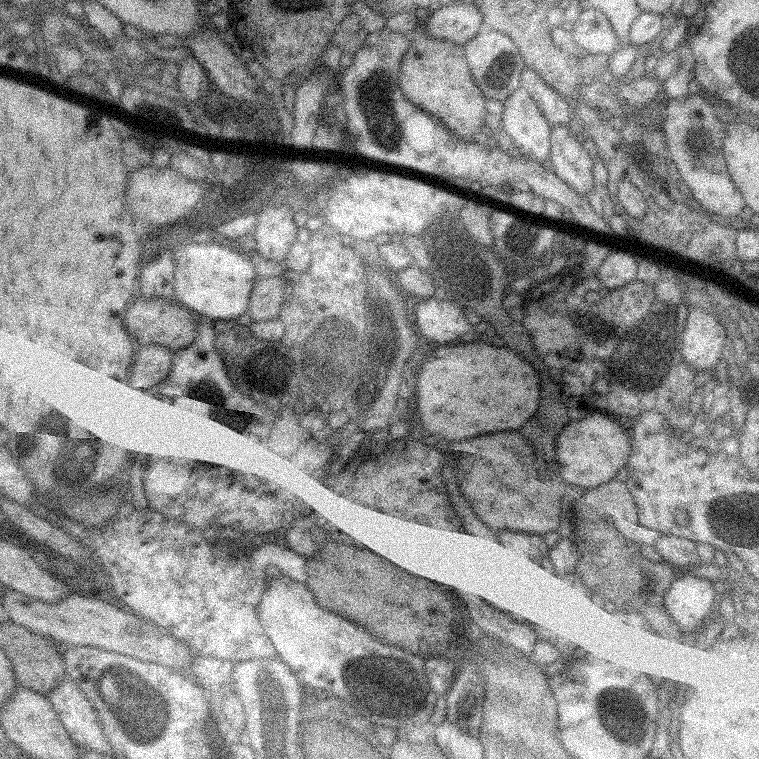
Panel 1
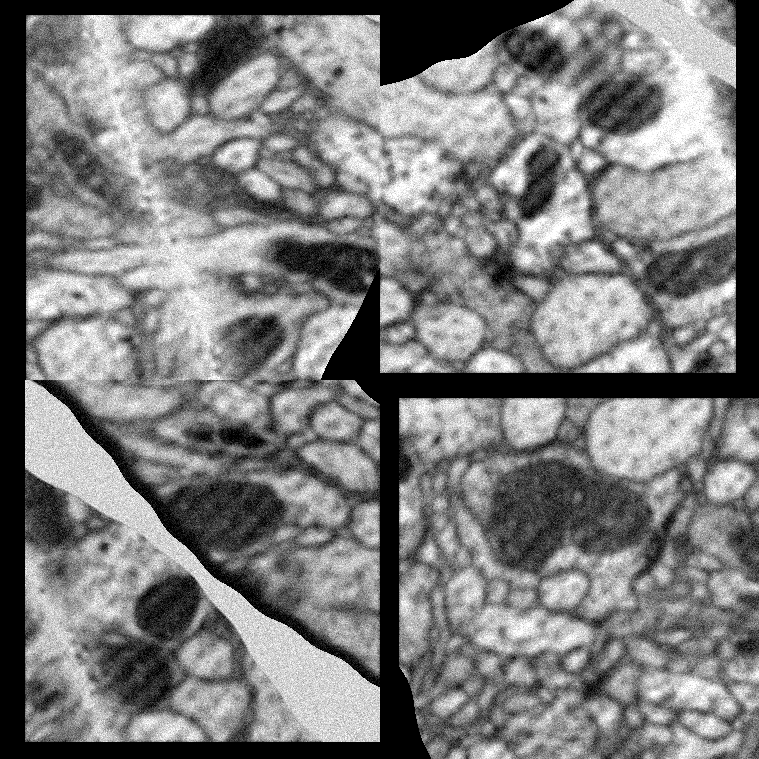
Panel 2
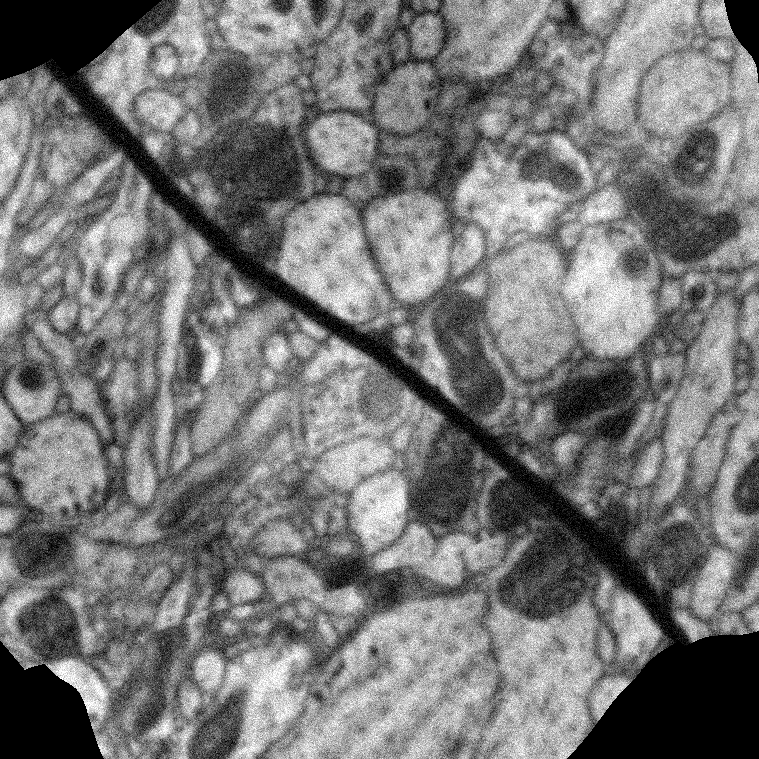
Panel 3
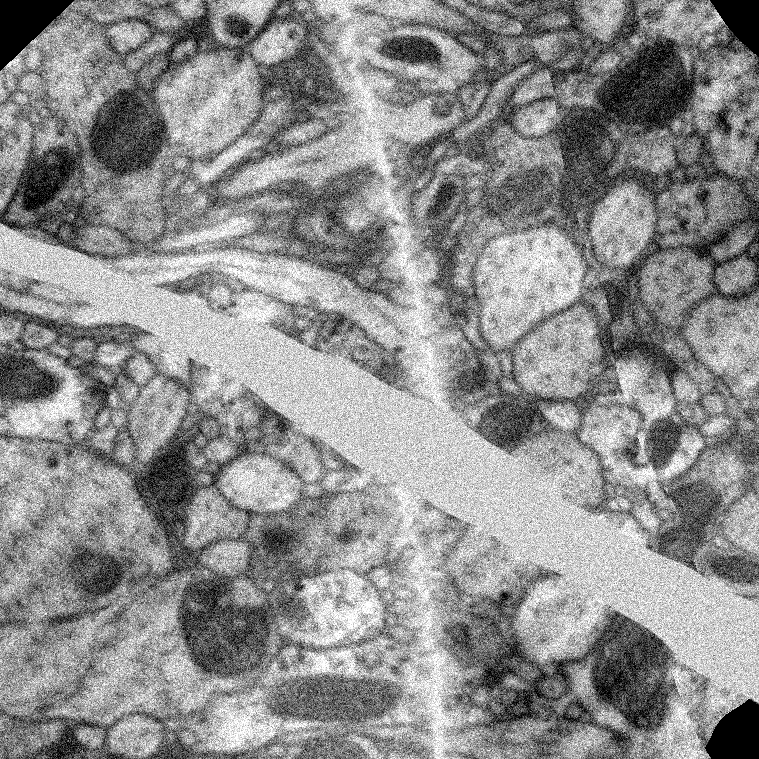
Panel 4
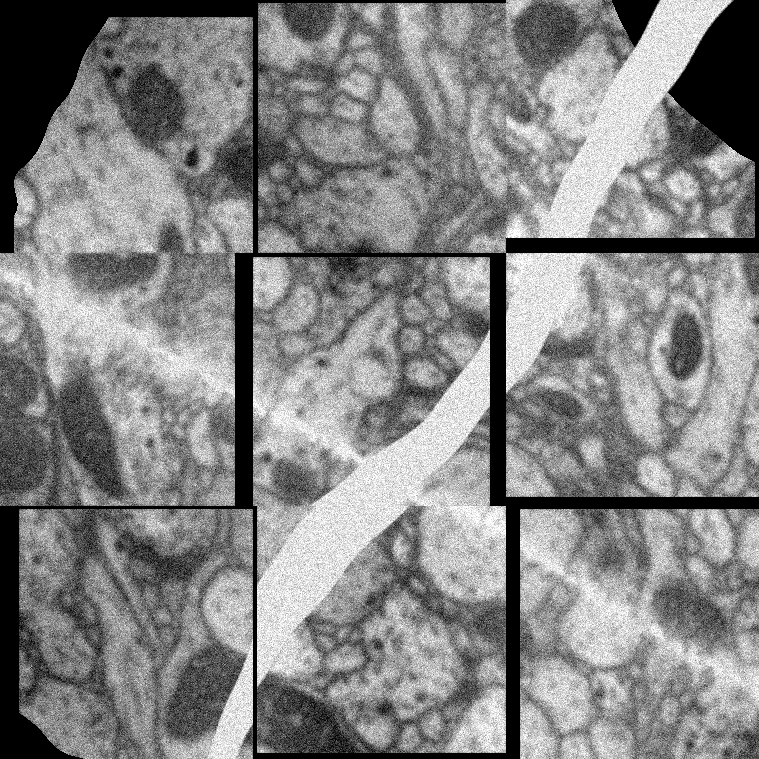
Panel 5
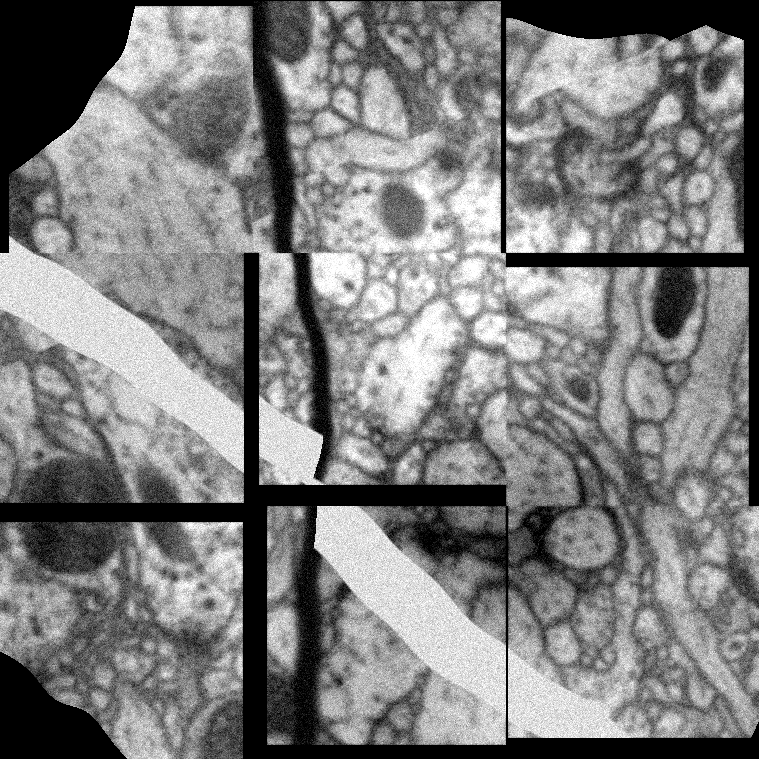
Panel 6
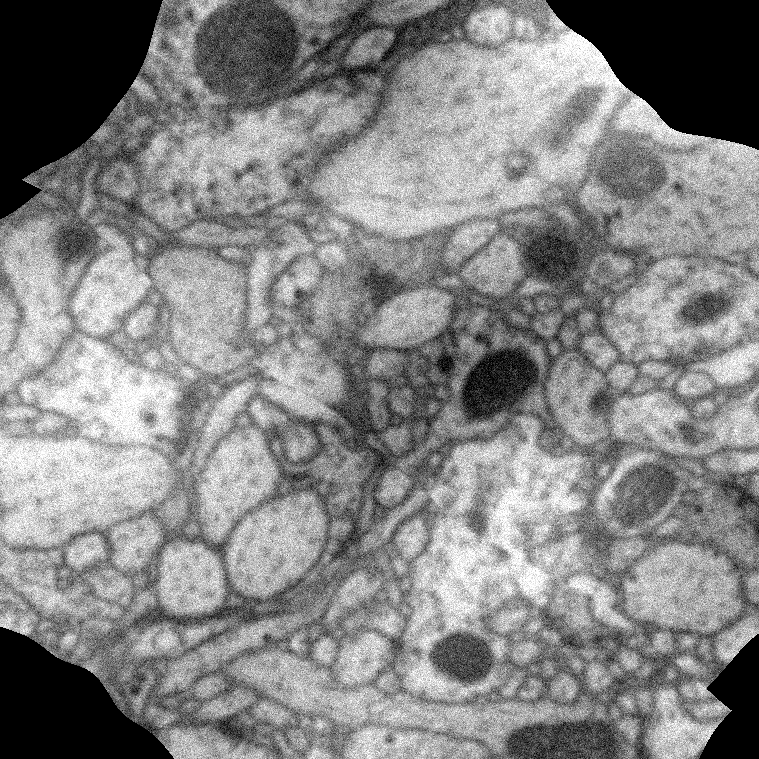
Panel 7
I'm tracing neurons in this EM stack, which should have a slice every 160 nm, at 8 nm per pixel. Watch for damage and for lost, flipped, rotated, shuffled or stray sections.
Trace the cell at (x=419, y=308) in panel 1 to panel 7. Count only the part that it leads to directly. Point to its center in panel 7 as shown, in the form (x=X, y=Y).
(x=394, y=483)

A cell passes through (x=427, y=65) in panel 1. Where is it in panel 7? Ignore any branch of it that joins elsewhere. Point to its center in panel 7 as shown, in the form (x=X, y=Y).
(x=679, y=586)

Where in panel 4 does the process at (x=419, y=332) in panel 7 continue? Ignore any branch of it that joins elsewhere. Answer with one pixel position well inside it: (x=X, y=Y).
(x=256, y=483)

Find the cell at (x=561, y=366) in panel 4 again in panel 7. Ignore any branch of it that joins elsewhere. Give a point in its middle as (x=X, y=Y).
(x=240, y=471)

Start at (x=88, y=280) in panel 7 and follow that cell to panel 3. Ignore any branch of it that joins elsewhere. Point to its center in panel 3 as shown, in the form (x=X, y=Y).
(x=612, y=288)

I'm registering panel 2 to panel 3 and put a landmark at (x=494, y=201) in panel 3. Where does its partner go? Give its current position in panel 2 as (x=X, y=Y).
(x=551, y=241)

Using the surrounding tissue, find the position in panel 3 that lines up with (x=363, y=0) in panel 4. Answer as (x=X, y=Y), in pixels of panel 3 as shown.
(x=39, y=292)

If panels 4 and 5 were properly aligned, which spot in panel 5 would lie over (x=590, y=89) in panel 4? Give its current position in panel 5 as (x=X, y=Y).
(x=673, y=557)

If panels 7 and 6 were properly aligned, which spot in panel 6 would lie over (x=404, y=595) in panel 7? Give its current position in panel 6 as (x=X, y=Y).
(x=592, y=351)

